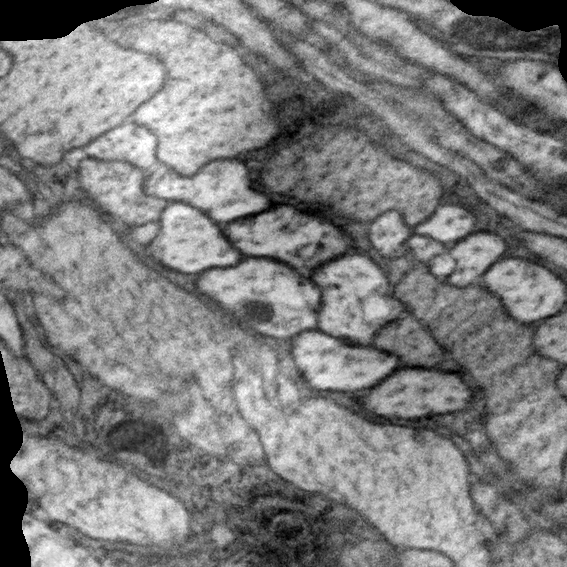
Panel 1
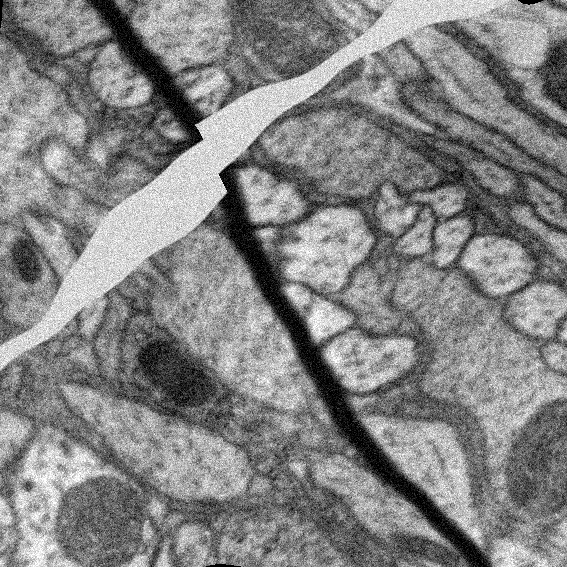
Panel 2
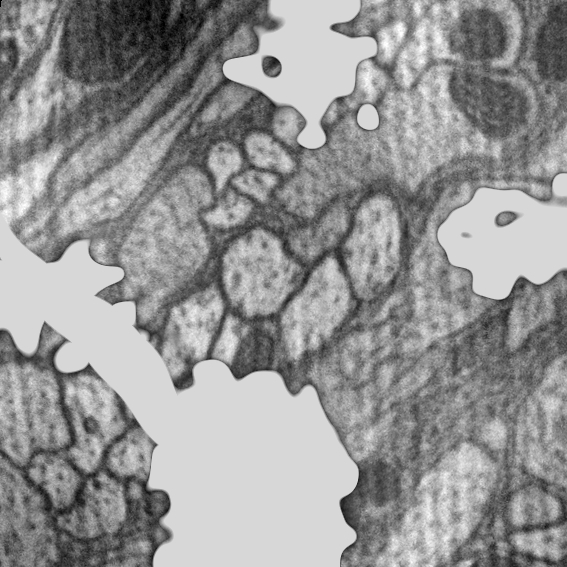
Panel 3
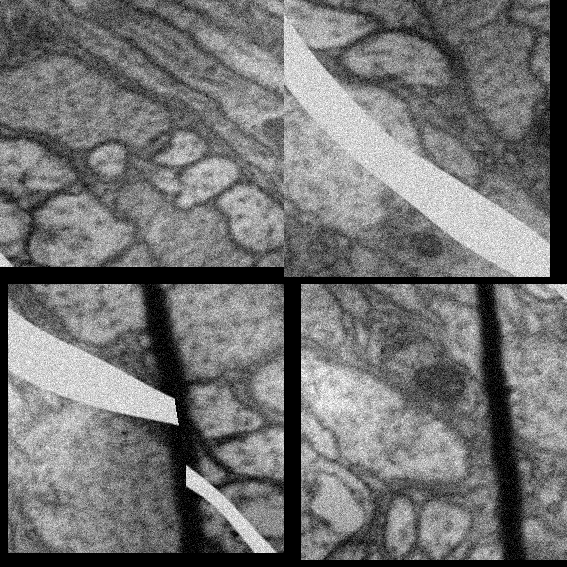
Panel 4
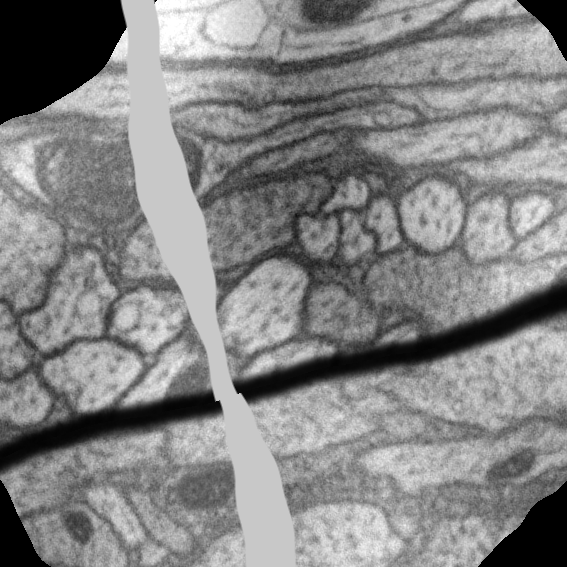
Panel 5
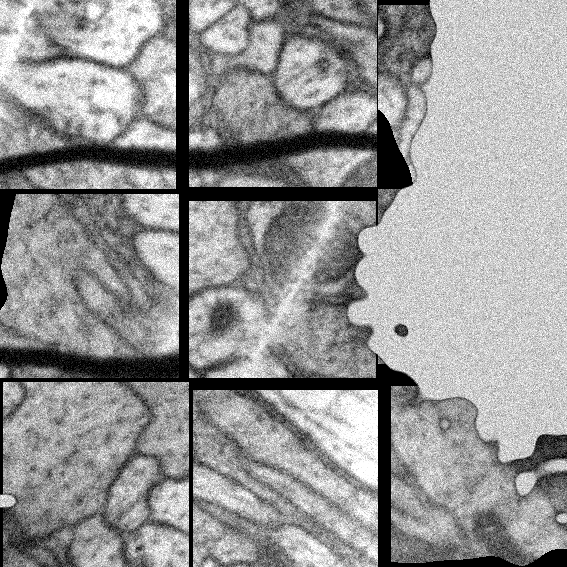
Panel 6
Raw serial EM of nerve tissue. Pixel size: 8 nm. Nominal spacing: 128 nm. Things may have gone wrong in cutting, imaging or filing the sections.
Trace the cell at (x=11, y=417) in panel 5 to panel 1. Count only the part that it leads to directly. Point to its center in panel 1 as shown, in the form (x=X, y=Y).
(x=117, y=187)

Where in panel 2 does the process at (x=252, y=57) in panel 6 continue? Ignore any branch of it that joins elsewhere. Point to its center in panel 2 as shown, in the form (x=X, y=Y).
(x=450, y=237)

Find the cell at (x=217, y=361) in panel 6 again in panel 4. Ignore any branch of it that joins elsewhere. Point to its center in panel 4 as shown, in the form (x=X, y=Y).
(x=211, y=409)

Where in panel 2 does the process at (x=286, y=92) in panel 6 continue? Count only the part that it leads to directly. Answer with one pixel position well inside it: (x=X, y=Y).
(x=501, y=265)

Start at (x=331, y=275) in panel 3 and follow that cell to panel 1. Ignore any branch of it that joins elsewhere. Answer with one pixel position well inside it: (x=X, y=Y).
(x=326, y=363)

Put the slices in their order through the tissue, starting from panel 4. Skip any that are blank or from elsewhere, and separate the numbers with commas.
4, 1, 3, 2, 5, 6

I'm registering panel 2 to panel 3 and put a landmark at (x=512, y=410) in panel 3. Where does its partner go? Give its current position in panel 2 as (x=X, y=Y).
(x=277, y=484)

